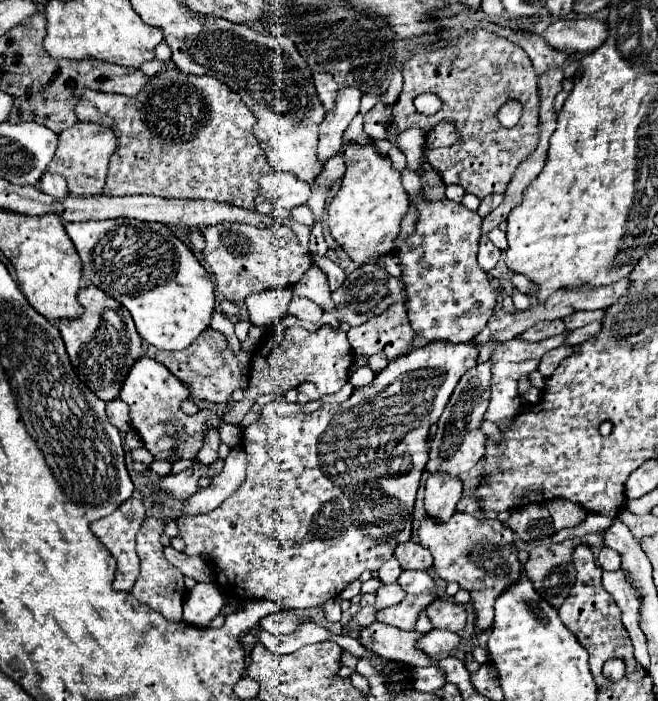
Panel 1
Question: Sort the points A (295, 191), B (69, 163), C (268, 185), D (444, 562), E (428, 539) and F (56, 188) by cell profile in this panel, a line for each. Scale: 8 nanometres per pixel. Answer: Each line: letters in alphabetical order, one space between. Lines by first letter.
A C
B
D E
F

